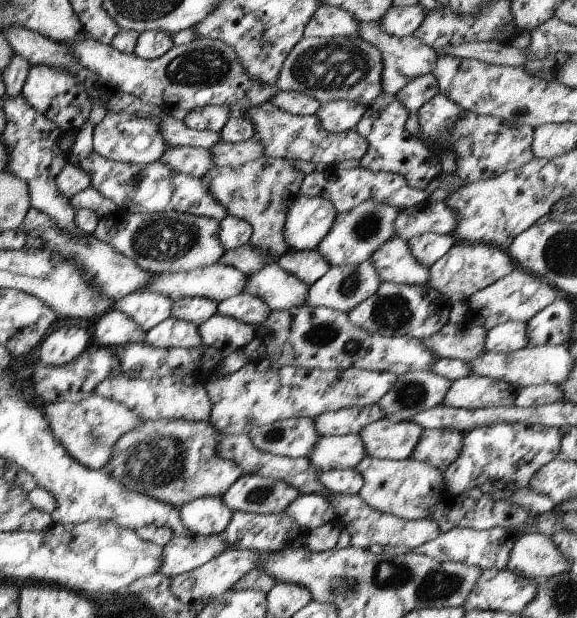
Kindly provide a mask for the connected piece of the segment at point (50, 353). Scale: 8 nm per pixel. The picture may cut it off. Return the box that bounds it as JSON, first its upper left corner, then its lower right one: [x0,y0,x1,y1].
[38,327,88,366]

